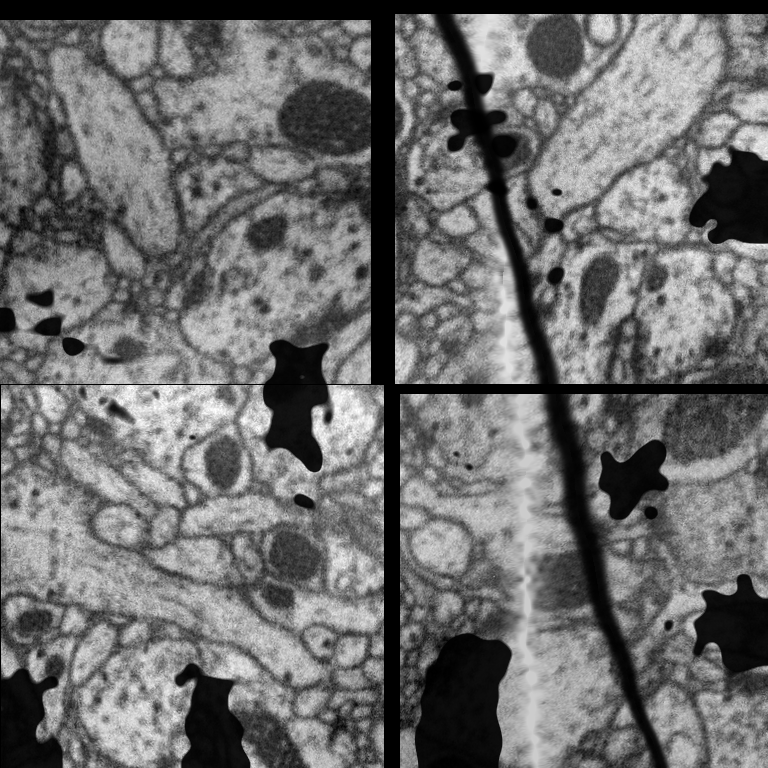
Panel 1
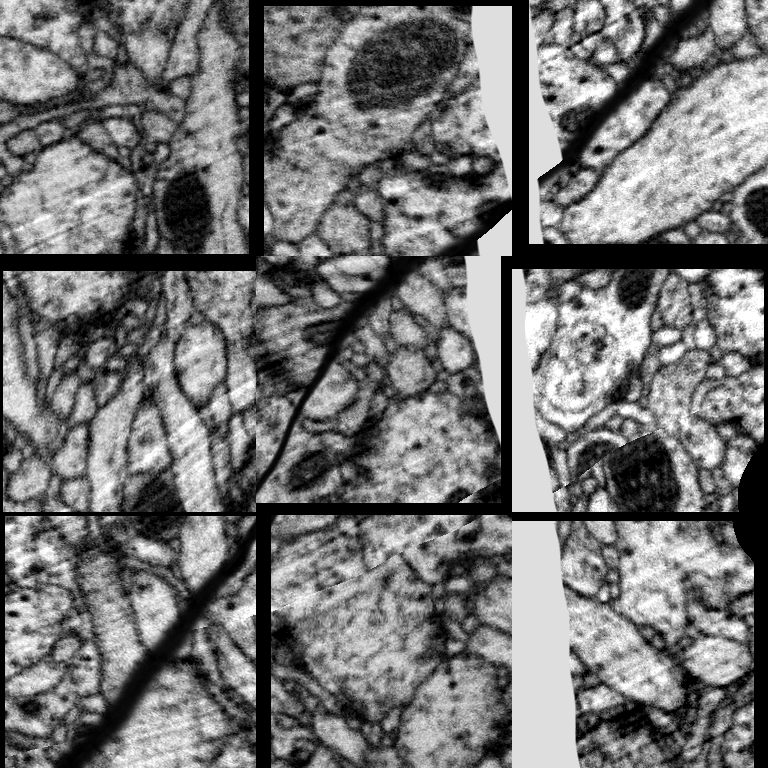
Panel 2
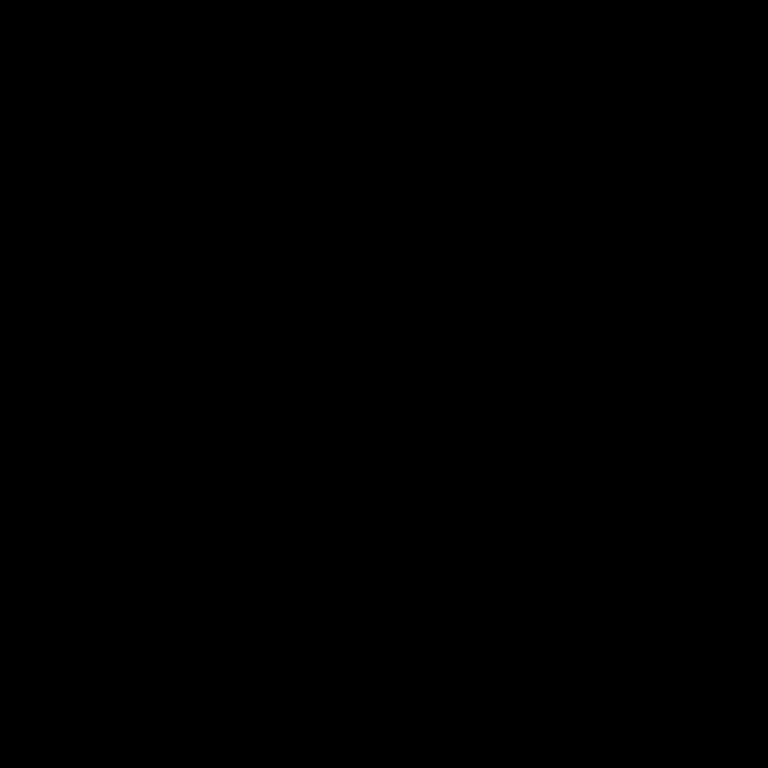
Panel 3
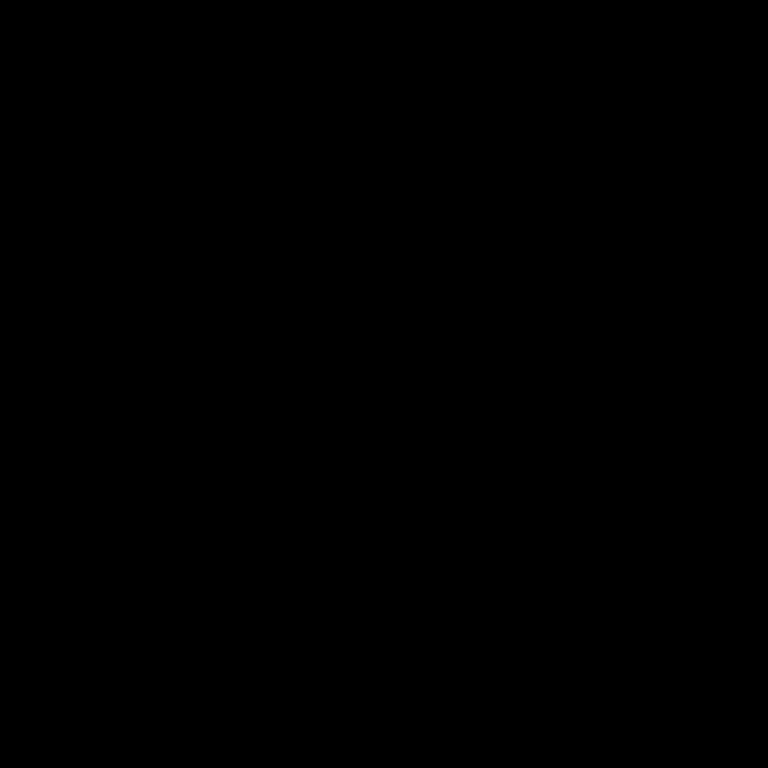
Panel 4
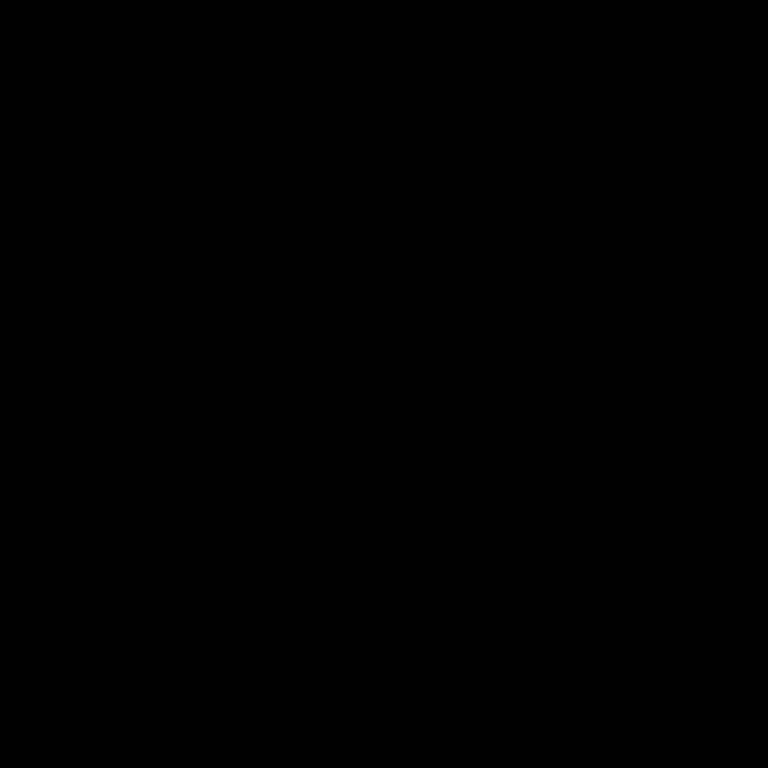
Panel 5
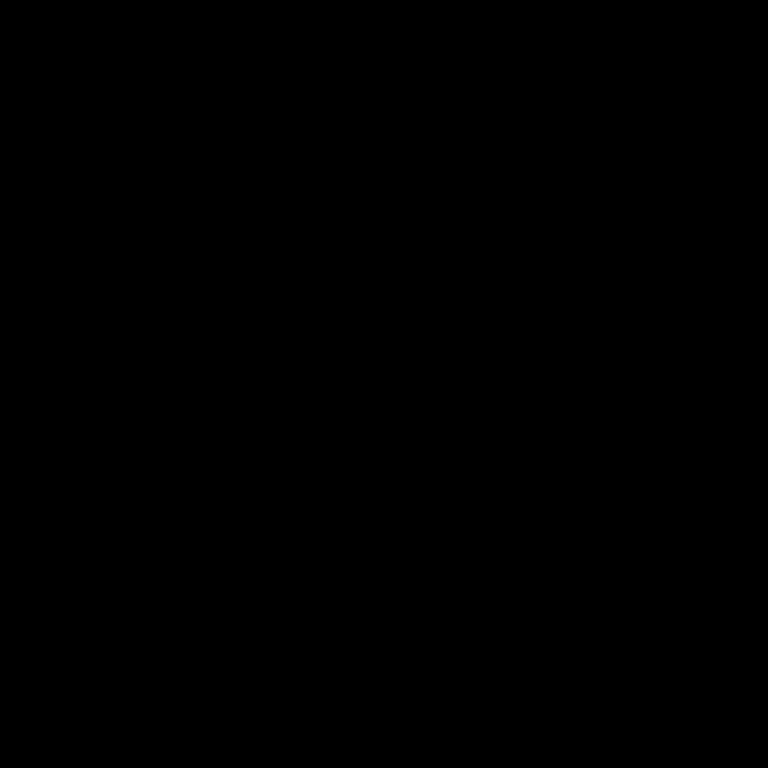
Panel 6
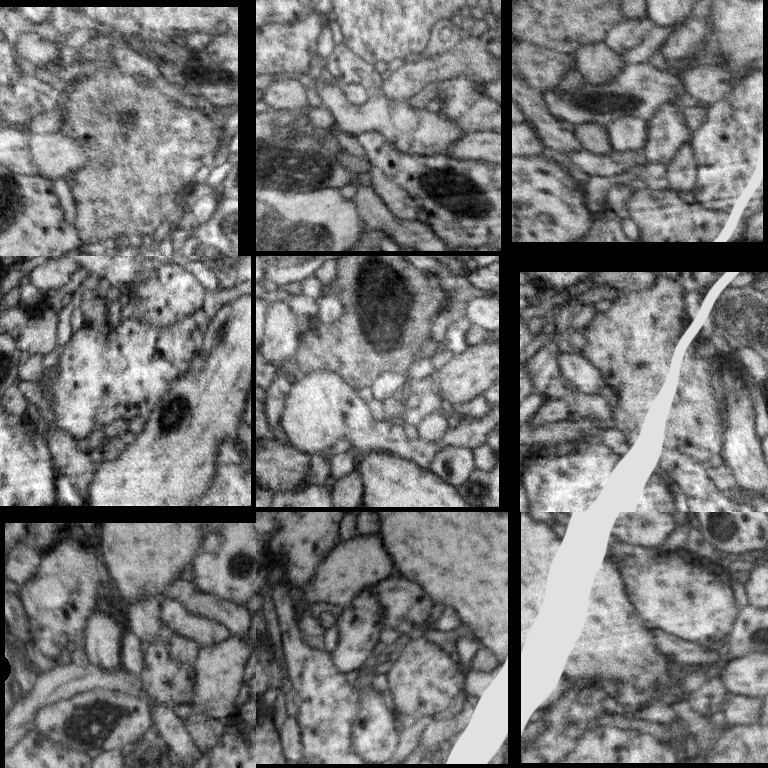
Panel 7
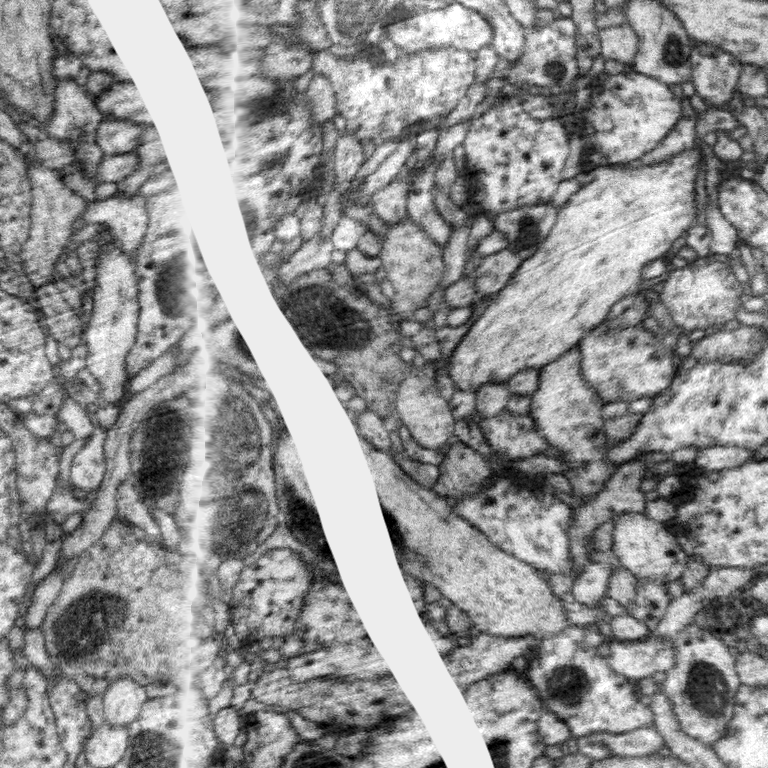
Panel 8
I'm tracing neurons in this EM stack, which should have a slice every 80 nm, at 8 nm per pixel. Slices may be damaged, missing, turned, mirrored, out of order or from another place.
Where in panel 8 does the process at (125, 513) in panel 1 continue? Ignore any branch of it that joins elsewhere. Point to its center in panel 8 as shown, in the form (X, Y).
(104, 750)

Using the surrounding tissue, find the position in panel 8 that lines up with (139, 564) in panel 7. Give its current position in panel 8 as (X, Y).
(546, 612)

